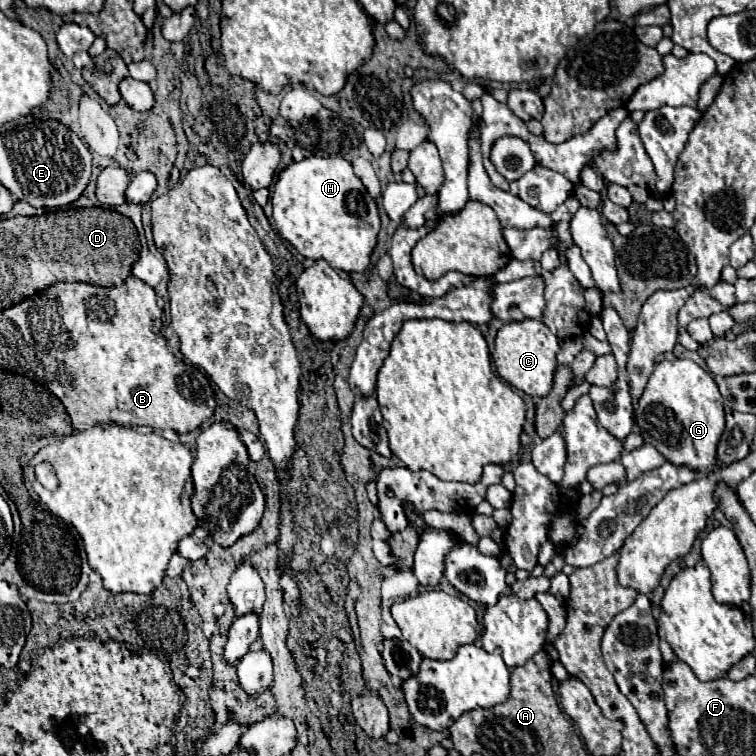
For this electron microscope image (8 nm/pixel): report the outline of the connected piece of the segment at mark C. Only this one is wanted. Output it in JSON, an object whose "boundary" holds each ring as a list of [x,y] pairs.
{"boundary":[[[527,318],[519,322],[509,322],[497,332],[493,362],[497,374],[513,388],[525,392],[531,398],[543,398],[549,394],[549,388],[553,388],[553,376],[557,370],[557,352],[559,352],[557,336],[553,336],[543,322]]]}

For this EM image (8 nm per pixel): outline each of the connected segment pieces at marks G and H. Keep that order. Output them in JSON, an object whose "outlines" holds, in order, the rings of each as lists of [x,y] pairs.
{"outlines":[[[[663,360],[647,382],[643,396],[635,406],[635,422],[647,444],[655,446],[669,462],[689,466],[693,470],[715,470],[715,448],[725,428],[723,400],[717,384],[693,360]]],[[[311,156],[289,164],[271,192],[273,220],[279,234],[311,260],[327,260],[339,272],[365,272],[377,244],[379,214],[353,166],[341,156]]]]}

